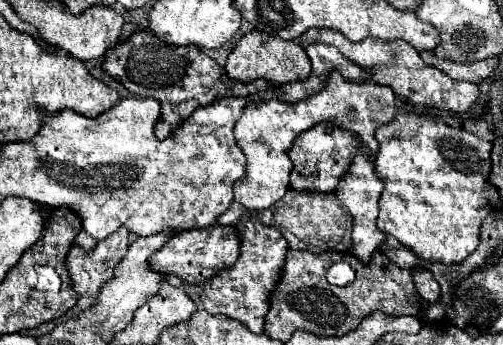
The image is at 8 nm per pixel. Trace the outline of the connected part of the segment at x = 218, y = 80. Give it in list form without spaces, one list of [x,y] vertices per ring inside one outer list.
[[[137,30],[127,40],[117,42],[111,50],[107,50],[101,68],[121,82],[133,96],[141,98],[155,98],[161,104],[161,118],[155,126],[157,138],[171,136],[197,108],[203,108],[221,96],[235,96],[235,98],[249,98],[257,92],[275,90],[275,86],[267,80],[255,82],[235,82],[227,78],[227,72],[205,52],[195,46],[175,46],[159,40],[151,30]]]

